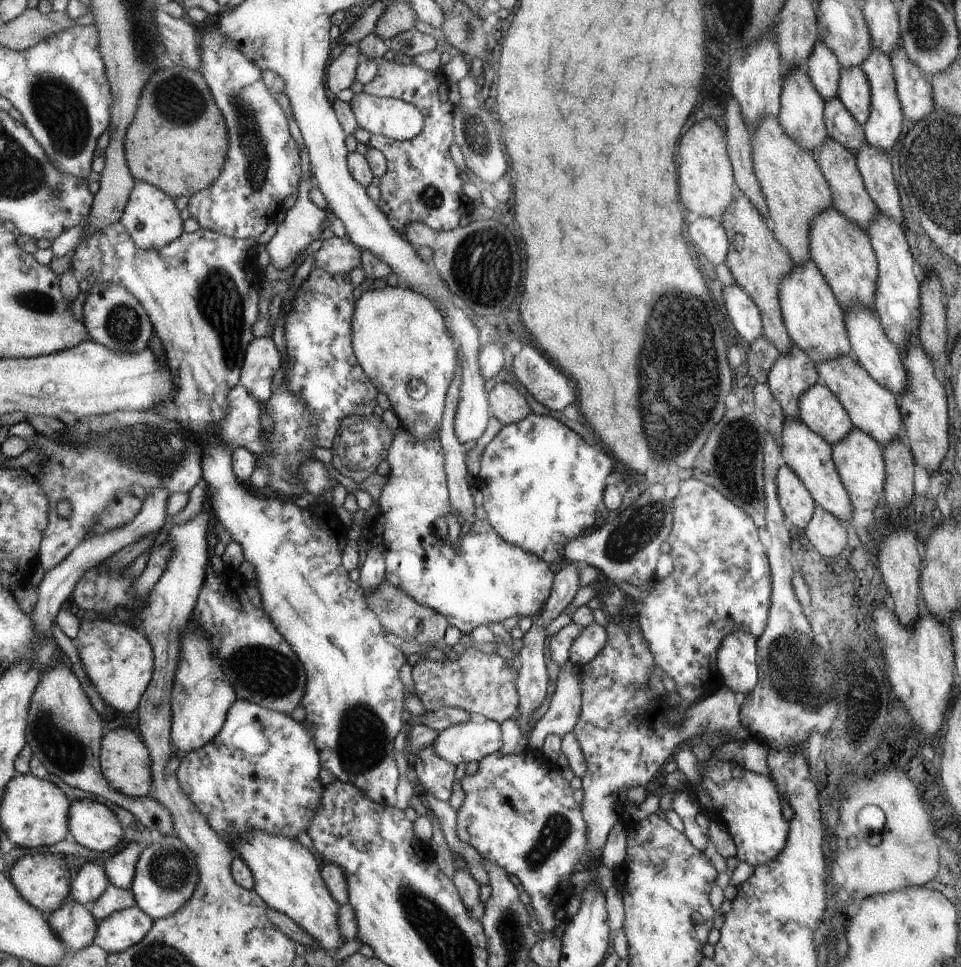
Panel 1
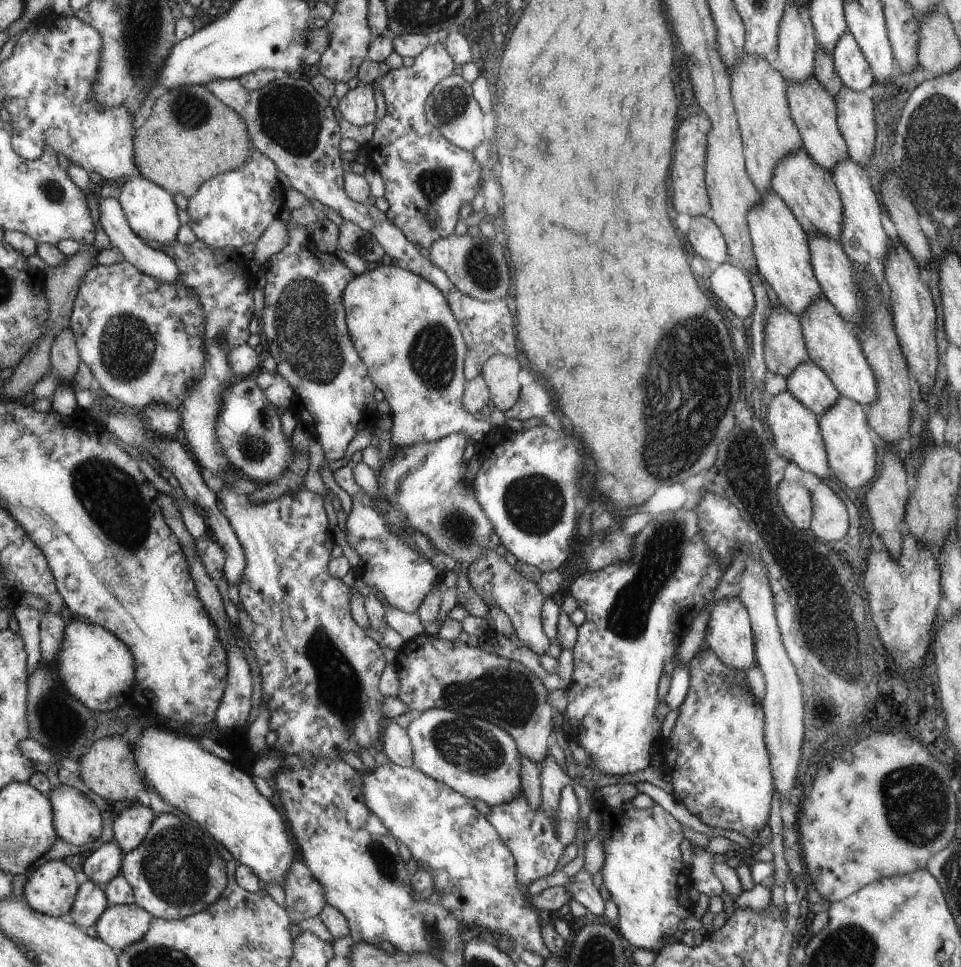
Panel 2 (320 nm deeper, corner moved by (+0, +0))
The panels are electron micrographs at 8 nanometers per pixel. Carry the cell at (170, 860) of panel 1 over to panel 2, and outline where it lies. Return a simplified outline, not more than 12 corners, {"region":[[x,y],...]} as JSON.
{"region":[[161,813],[125,854],[136,903],[171,920],[228,883],[213,839]]}

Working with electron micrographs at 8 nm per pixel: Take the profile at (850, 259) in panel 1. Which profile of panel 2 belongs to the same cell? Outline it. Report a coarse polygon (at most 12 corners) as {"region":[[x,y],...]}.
{"region":[[803,148],[773,168],[770,188],[806,234],[841,238],[834,177]]}

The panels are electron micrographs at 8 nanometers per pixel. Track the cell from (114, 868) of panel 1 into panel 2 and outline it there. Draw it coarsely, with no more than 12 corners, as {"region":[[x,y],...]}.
{"region":[[133,802],[114,822],[114,840],[126,852],[149,834],[157,813]]}

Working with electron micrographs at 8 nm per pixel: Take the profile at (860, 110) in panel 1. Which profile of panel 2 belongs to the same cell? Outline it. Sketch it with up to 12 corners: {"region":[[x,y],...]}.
{"region":[[849,31],[830,55],[843,85],[870,92],[870,63]]}

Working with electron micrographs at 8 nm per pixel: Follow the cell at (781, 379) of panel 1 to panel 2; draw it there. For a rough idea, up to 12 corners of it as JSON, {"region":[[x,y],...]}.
{"region":[[783,305],[763,327],[766,370],[789,376],[809,360],[801,321]]}

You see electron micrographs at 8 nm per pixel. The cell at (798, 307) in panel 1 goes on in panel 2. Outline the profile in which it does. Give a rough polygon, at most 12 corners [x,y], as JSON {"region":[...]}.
{"region":[[775,191],[747,212],[756,272],[796,317],[821,299],[808,236]]}

